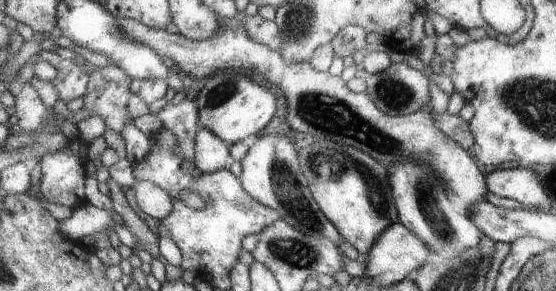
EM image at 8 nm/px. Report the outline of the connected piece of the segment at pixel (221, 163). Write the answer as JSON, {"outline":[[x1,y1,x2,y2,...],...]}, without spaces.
{"outline":[[202,126,195,135,194,161,200,172,213,173,228,168,233,160,228,142]]}

